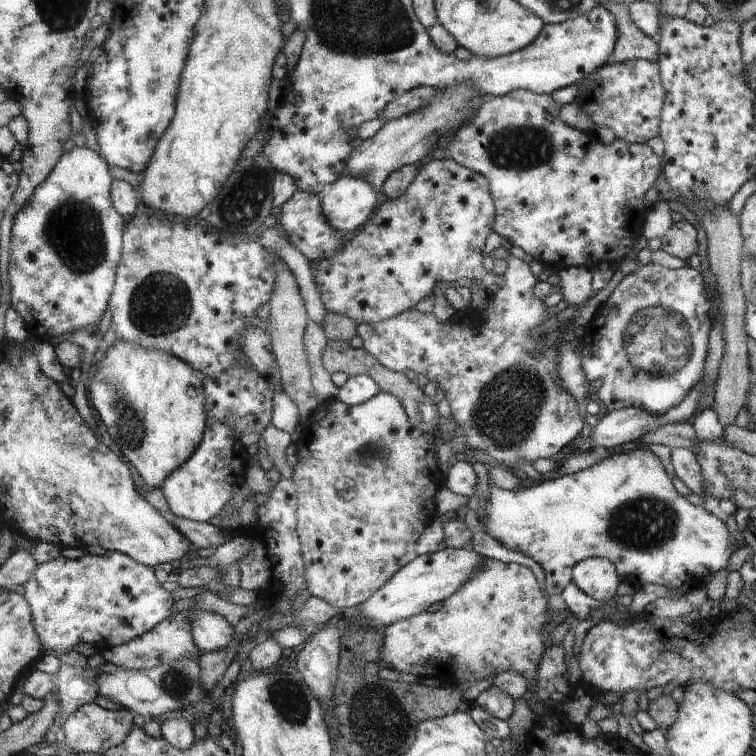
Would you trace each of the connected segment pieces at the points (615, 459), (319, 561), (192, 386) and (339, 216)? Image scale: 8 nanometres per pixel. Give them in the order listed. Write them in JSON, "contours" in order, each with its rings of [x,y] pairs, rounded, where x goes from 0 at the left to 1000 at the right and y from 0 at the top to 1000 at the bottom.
{"contours":[[[[852,587],[835,590],[829,599],[812,599],[812,603],[762,627],[702,638],[688,648],[649,642],[640,673],[638,697],[630,705],[643,704],[672,728],[690,730],[714,746],[725,788],[746,782],[757,770],[758,751],[783,737],[808,742],[824,767],[836,772],[876,772],[885,780],[911,780],[915,775],[935,771],[947,757],[960,753],[963,735],[980,725],[952,684],[930,669],[915,669],[909,659],[892,648],[876,611]]],[[[503,517],[487,532],[463,537],[455,534],[447,526],[438,526],[426,536],[426,541],[413,550],[397,570],[393,586],[393,606],[396,612],[388,618],[386,635],[393,640],[393,706],[397,710],[398,725],[402,735],[405,763],[409,775],[406,779],[418,791],[431,794],[434,799],[450,806],[481,799],[495,783],[508,776],[532,750],[545,745],[552,738],[550,720],[563,698],[569,687],[578,685],[577,669],[574,669],[574,653],[577,653],[577,632],[574,624],[566,616],[566,593],[569,593],[569,577],[558,574],[558,569],[548,566],[534,536],[526,526],[516,520]]],[[[156,450],[147,460],[136,463],[119,500],[122,533],[149,582],[194,640],[202,646],[217,644],[220,635],[255,606],[271,582],[276,565],[274,499],[229,467]]],[[[452,230],[425,258],[429,286],[447,307],[464,311],[489,288],[497,275],[497,249],[474,233]]]]}

